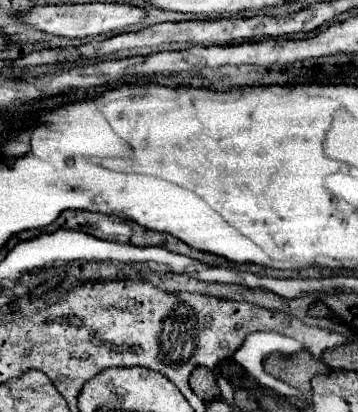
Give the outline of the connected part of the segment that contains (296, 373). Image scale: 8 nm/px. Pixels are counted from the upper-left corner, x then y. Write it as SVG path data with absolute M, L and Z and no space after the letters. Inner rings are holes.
M306 350L294 354L294 356L282 356L282 354L270 354L264 360L264 370L268 374L272 374L274 378L284 380L288 386L310 394L310 380L316 374L324 374L328 372L328 366L322 360L312 358L312 354L308 354Z

